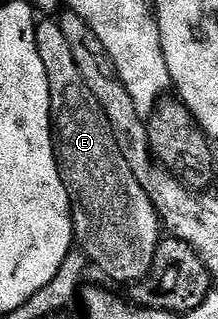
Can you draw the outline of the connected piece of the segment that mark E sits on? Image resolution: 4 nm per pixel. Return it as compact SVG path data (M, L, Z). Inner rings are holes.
M53 19L38 20L33 38L39 47L39 59L43 59L43 67L47 71L47 83L51 91L53 154L57 160L59 175L63 179L63 187L69 196L76 244L86 258L93 265L97 264L111 280L126 283L139 281L147 275L157 245L163 239L161 218L157 216L151 199L147 199L147 191L143 191L135 175L131 175L131 167L127 167L119 151L107 115L103 115L103 107L99 107L95 95L87 91L87 83L83 83L83 75L79 75L79 67L75 67L71 46L67 44L60 24Z

